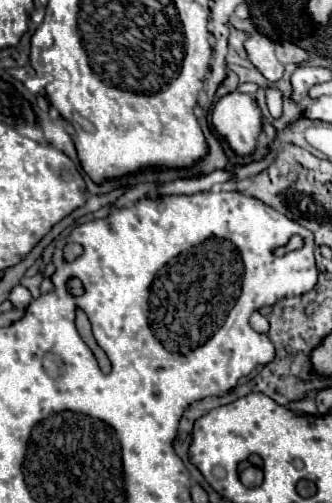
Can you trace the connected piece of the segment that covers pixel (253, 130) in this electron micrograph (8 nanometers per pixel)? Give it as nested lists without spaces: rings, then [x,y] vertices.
[[[241,94],[223,96],[211,114],[211,124],[237,156],[249,156],[261,134],[261,110],[257,102],[241,102]]]

